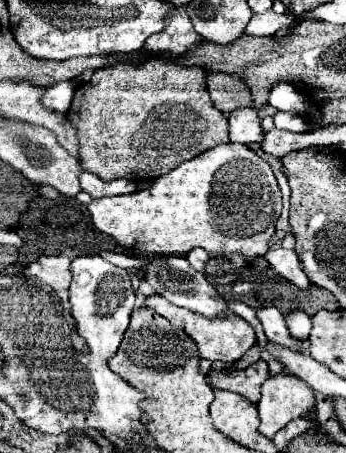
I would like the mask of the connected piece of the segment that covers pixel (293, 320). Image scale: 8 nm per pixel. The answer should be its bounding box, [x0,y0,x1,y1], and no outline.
[285,311,311,340]

